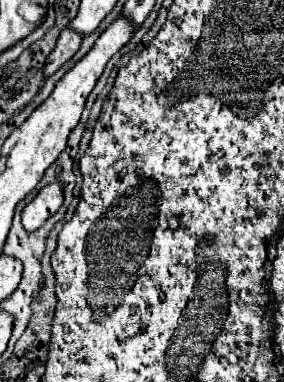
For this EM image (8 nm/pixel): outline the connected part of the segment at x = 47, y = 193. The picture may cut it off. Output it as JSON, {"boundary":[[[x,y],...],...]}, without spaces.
{"boundary":[[[55,181],[51,185],[45,185],[37,193],[37,197],[23,207],[23,213],[21,213],[23,229],[27,233],[37,231],[51,217],[51,213],[57,213],[57,209],[61,205],[63,205],[63,189],[61,189],[61,183]]]}

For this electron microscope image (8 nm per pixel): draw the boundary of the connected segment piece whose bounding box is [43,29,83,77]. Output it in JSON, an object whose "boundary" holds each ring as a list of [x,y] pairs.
{"boundary":[[[63,29],[61,35],[59,35],[59,39],[57,39],[55,49],[49,53],[49,57],[45,61],[43,75],[51,77],[67,59],[71,59],[77,53],[77,49],[79,49],[81,39],[83,39],[83,35],[79,35],[79,33],[71,31],[71,29]]]}

